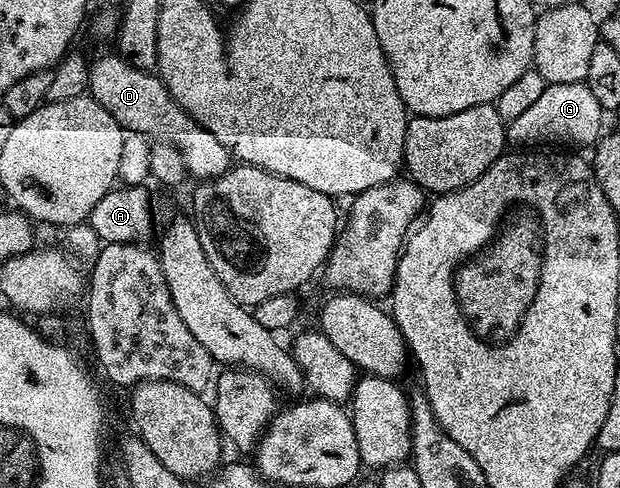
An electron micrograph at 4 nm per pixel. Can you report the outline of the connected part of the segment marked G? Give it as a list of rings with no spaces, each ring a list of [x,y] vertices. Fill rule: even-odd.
[[[584,81],[579,83],[548,84],[542,97],[519,117],[508,121],[506,139],[515,146],[541,146],[543,142],[571,142],[594,145],[603,129],[604,109],[596,101]]]

